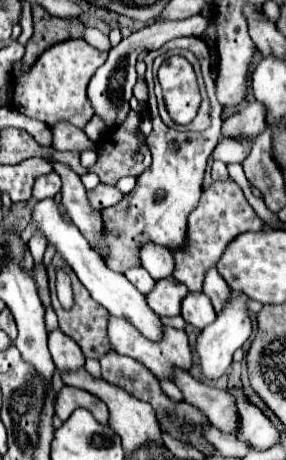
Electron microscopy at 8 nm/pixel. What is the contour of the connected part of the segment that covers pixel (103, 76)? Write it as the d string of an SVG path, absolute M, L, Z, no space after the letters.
M190 16L186 20L176 20L176 22L170 22L170 20L156 22L156 24L150 24L150 26L142 28L142 30L132 32L128 38L124 38L118 46L114 46L110 50L106 64L102 64L96 70L96 74L92 76L92 80L88 84L88 100L94 108L94 114L98 118L102 118L102 122L106 124L108 130L118 128L118 124L122 124L122 120L126 120L126 116L130 112L128 102L132 98L132 88L136 84L134 64L136 64L138 54L142 50L150 50L150 46L156 46L156 50L158 50L164 42L180 38L180 36L200 36L204 30L206 30L206 18L204 16Z

